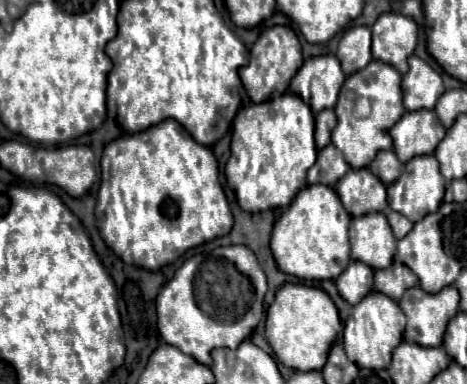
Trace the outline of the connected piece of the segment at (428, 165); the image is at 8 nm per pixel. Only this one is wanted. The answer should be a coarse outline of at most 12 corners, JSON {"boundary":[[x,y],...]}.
{"boundary":[[433,155],[413,157],[387,187],[389,207],[421,221],[435,213],[445,179]]}

